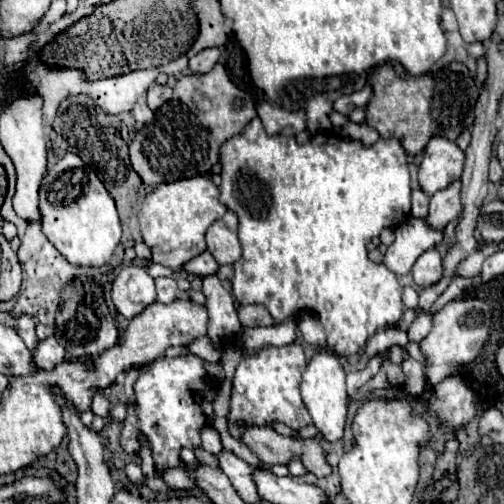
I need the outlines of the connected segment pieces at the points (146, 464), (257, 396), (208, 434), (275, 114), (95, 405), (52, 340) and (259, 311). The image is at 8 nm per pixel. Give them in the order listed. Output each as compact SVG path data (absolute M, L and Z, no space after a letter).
M142 437L142 463L140 463L140 467L142 467L142 473L144 473L146 477L154 477L154 475L156 475L156 471L154 471L154 461L152 461L152 457L150 457L150 445L146 437Z
M298 343L286 347L264 347L254 355L242 357L232 379L228 433L240 441L236 421L252 421L252 425L270 425L280 421L292 429L302 429L312 423L312 417L300 397L300 379L306 369L304 349Z
M206 427L204 431L202 431L202 445L206 447L206 451L210 451L210 453L220 453L220 449L224 449L222 447L222 441L220 441L220 435L218 433L214 433L210 427Z
M264 101L258 105L258 117L266 129L266 133L284 133L284 135L298 135L306 129L304 111L298 113L286 113L280 107L274 107L272 103Z
M102 393L94 395L94 399L92 399L92 413L100 415L104 419L108 417L108 413L110 413L110 401Z
M46 337L44 341L38 341L36 349L32 351L32 357L40 369L52 369L54 365L58 365L66 359L66 351L56 341L56 337Z
M246 305L238 309L238 317L242 321L244 327L266 327L272 325L274 319L268 313L268 309L264 305Z

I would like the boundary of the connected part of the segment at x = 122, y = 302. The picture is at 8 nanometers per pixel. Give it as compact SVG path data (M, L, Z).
M140 265L124 267L112 281L112 303L126 319L136 317L156 301L154 279Z

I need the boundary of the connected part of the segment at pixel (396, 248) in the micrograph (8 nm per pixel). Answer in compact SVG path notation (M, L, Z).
M408 217L396 229L396 241L386 249L384 265L396 275L406 275L424 251L434 249L442 241L442 229L432 229L426 219Z

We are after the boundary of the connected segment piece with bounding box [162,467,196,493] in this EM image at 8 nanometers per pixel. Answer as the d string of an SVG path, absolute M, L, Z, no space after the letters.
M180 467L180 469L168 469L168 471L164 471L162 479L164 479L170 487L174 487L174 489L178 489L178 491L190 493L192 489L196 489L196 485L192 485L192 477L188 477L188 473L184 473L182 467Z

